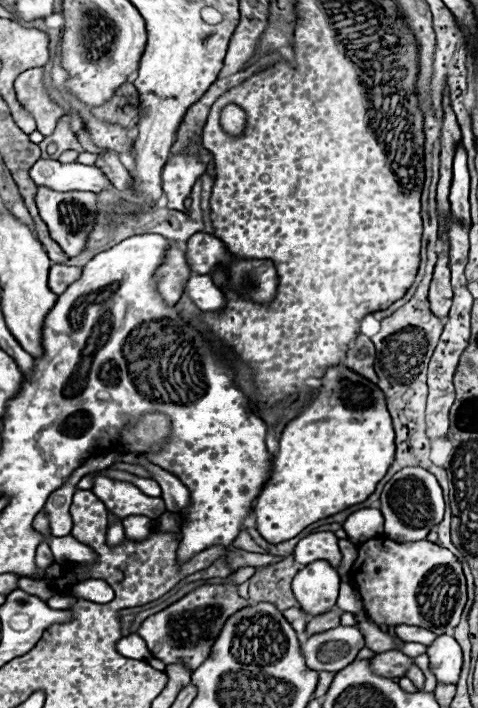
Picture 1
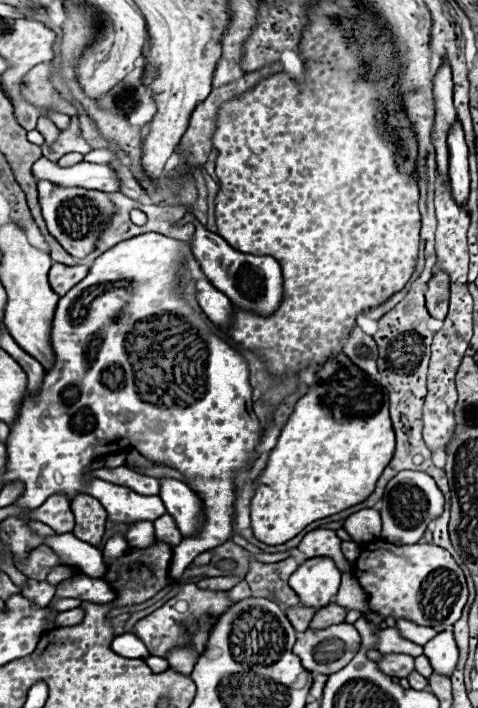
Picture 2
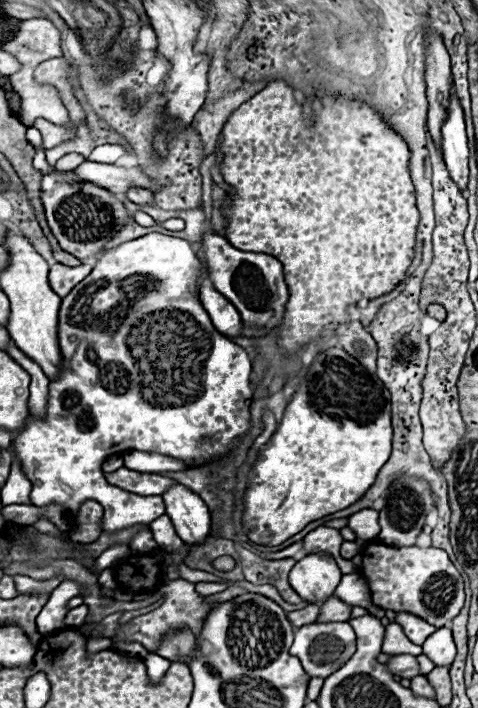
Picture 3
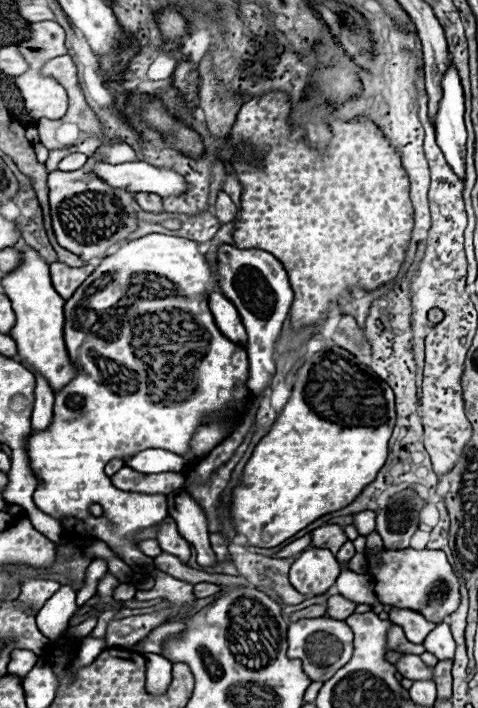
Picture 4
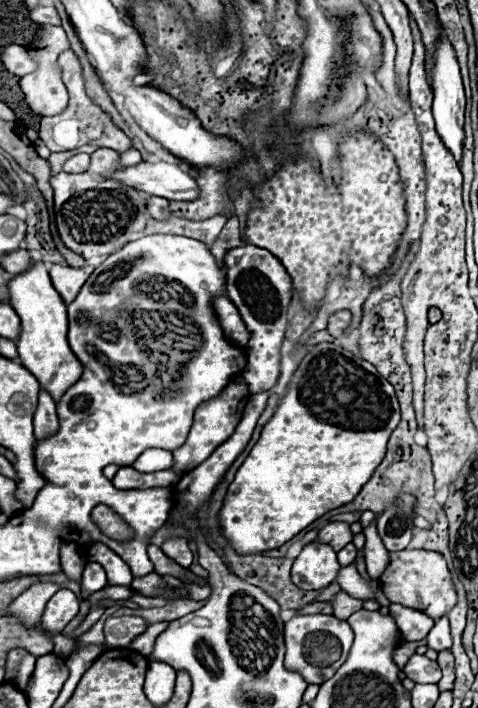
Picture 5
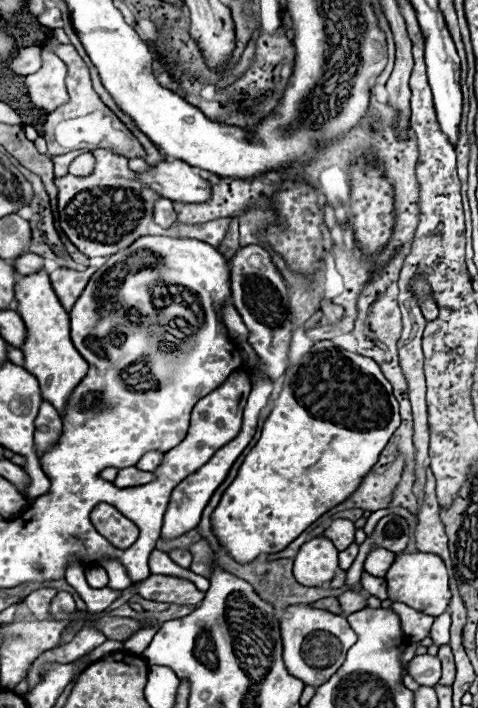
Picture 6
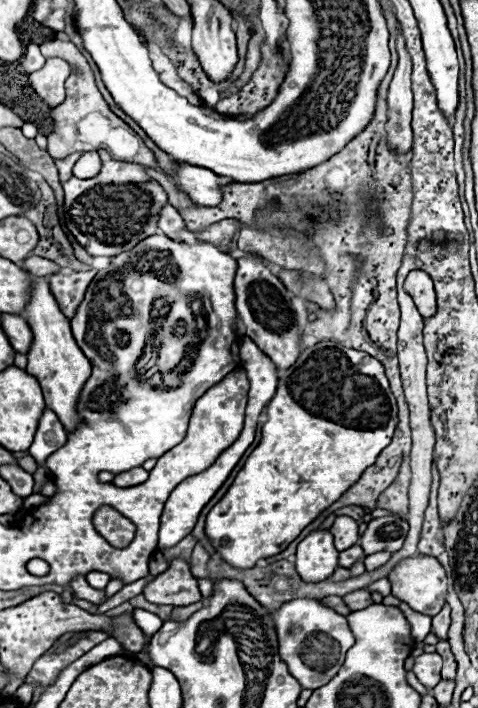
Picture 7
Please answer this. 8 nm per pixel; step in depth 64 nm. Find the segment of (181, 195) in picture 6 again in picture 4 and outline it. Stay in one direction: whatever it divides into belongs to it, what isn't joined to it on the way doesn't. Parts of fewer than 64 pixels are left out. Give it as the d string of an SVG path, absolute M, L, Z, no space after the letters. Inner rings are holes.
M126 162L126 164L94 164L92 174L110 184L112 188L122 188L126 192L152 192L158 196L178 196L184 192L184 178L172 170L160 170L146 162Z

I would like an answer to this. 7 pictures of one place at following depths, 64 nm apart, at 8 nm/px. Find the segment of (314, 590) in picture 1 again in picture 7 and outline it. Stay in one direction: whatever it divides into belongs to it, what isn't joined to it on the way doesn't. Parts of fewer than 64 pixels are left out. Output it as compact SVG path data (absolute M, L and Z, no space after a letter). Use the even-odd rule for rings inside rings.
M316 530L298 544L296 572L306 582L322 582L338 568L338 550L328 530Z

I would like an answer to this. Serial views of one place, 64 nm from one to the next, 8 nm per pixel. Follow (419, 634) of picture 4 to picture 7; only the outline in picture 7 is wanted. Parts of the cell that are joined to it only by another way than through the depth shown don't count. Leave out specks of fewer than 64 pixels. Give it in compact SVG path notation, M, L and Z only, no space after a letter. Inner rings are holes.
M398 604L396 608L400 608L402 610L402 614L404 614L404 618L408 620L408 624L410 624L410 632L412 632L412 638L416 640L416 642L422 642L428 634L430 634L430 616L424 616L424 614L418 614L418 612L414 612L408 604Z

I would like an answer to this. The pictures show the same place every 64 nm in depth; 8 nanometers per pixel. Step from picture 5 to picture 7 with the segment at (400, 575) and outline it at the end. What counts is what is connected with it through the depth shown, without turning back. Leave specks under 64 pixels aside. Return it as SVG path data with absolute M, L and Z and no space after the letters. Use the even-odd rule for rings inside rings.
M418 554L418 556L412 556L412 558L400 560L390 570L388 580L392 584L392 596L396 596L398 600L406 602L416 612L436 616L436 612L440 612L444 608L444 604L446 604L446 590L448 590L446 570L442 568L442 564L434 556Z

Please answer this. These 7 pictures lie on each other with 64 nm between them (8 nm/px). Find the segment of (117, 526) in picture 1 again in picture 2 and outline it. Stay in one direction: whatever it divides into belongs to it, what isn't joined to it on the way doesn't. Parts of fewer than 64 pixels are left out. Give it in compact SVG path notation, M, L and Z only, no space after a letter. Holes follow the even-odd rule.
M122 534L110 536L104 544L104 562L108 562L110 558L116 558L116 556L122 556L126 550L128 550L128 542L124 540Z

